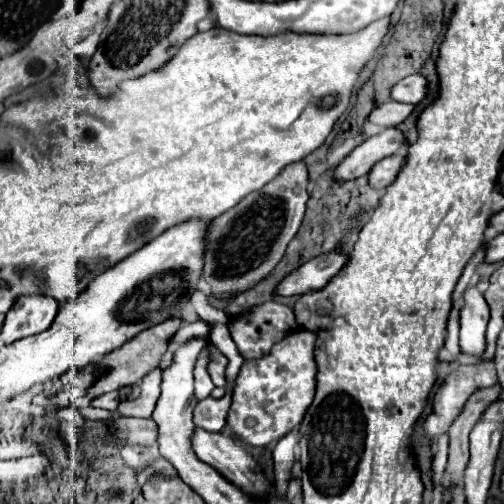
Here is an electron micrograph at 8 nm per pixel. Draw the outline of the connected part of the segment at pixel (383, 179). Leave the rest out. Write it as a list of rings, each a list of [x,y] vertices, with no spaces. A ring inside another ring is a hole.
[[[394,154],[394,156],[390,156],[390,158],[380,160],[380,162],[372,168],[372,172],[368,174],[372,188],[382,190],[382,188],[386,188],[388,184],[392,184],[392,178],[398,176],[398,172],[400,172],[402,166],[404,166],[404,154]]]

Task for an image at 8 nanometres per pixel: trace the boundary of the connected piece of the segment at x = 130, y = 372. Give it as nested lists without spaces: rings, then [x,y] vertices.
[[[176,318],[176,320],[164,320],[164,324],[156,324],[144,332],[140,332],[140,336],[136,336],[134,340],[130,340],[128,344],[124,344],[122,348],[118,348],[116,352],[108,354],[100,364],[106,366],[106,374],[98,378],[98,382],[88,390],[88,396],[90,398],[96,398],[100,394],[106,394],[106,392],[112,392],[112,390],[120,390],[124,386],[130,386],[130,382],[136,382],[140,384],[140,380],[150,374],[154,368],[160,366],[160,358],[162,354],[168,350],[168,340],[176,334],[176,330],[184,324],[182,318]]]

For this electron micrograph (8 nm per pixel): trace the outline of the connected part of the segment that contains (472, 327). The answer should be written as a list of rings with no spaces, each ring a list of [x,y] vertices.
[[[468,286],[464,292],[464,308],[460,310],[460,348],[468,354],[482,354],[486,346],[486,326],[490,320],[490,308],[478,288]]]

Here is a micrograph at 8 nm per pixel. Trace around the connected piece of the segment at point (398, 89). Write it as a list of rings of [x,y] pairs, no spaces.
[[[412,74],[392,88],[392,100],[398,102],[420,104],[426,96],[428,96],[428,80],[422,74]]]

